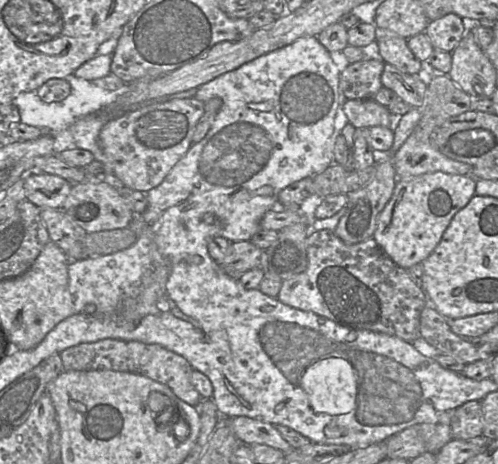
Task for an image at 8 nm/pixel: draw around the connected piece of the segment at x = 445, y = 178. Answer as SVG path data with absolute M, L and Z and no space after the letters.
M444 172L397 179L372 238L398 266L408 269L422 263L439 244L454 215L475 195L475 188L476 181L471 177Z

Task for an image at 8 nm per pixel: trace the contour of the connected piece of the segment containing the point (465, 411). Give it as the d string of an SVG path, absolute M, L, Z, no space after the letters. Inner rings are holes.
M469 401L455 409L451 419L452 439L472 439L481 436L482 432L482 408L480 401Z

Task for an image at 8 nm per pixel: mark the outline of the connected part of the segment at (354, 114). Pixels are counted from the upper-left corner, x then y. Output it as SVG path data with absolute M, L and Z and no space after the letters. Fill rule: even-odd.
M374 99L345 100L341 111L348 123L356 129L373 126L390 126L390 113L388 109Z

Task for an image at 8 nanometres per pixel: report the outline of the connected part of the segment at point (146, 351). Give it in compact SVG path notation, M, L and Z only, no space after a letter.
M103 339L92 343L81 343L60 354L65 371L114 370L146 376L167 385L175 395L191 406L199 406L202 397L191 382L193 367L183 356L159 344L139 341Z

